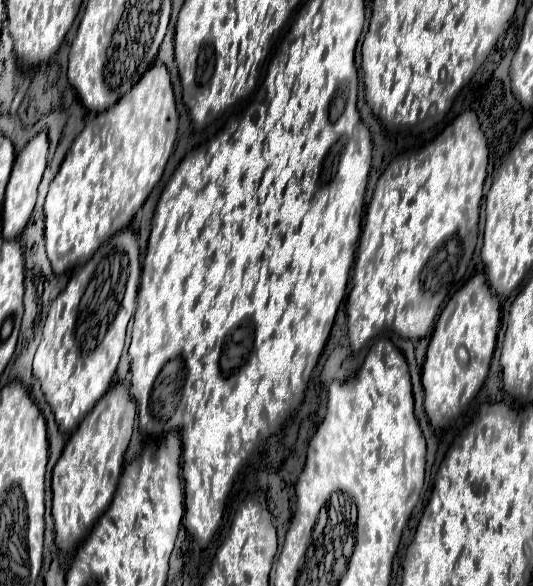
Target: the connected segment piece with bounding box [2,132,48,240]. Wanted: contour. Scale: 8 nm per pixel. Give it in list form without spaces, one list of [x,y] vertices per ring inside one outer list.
[[[38,132],[22,148],[22,152],[16,156],[16,162],[14,162],[14,168],[12,168],[12,174],[10,174],[10,182],[8,182],[8,188],[6,188],[4,212],[2,212],[2,220],[4,220],[2,236],[4,236],[4,240],[16,240],[22,234],[24,226],[28,224],[28,218],[30,218],[34,202],[36,202],[38,184],[40,184],[44,168],[46,168],[46,158],[48,158],[48,136],[46,136],[46,132]]]

